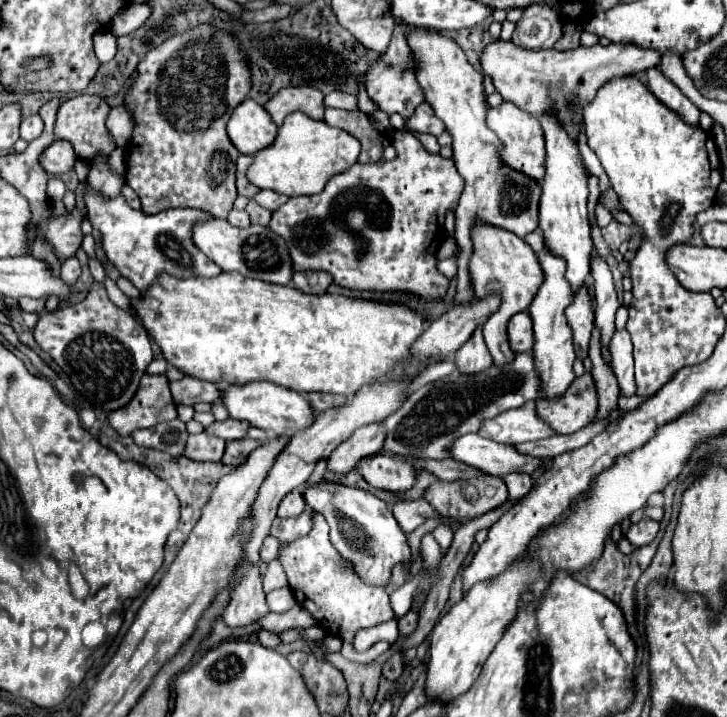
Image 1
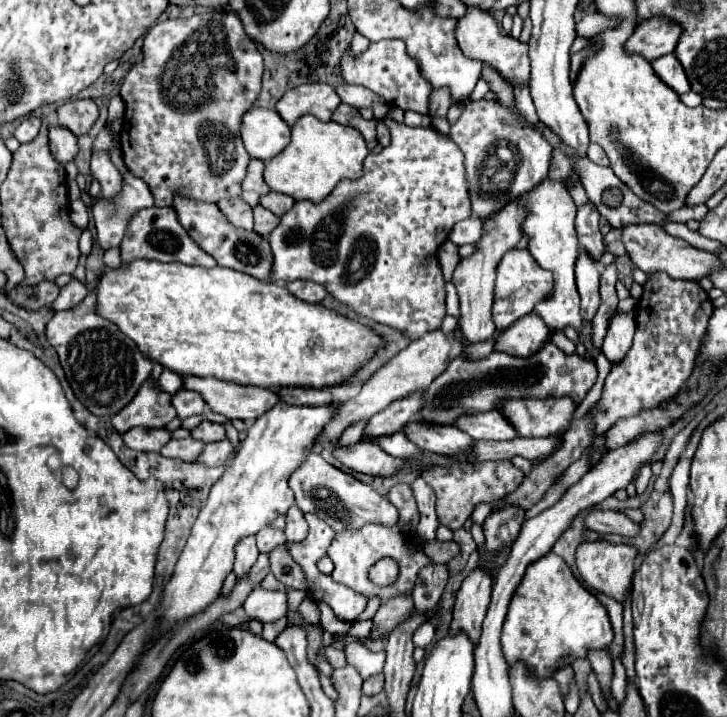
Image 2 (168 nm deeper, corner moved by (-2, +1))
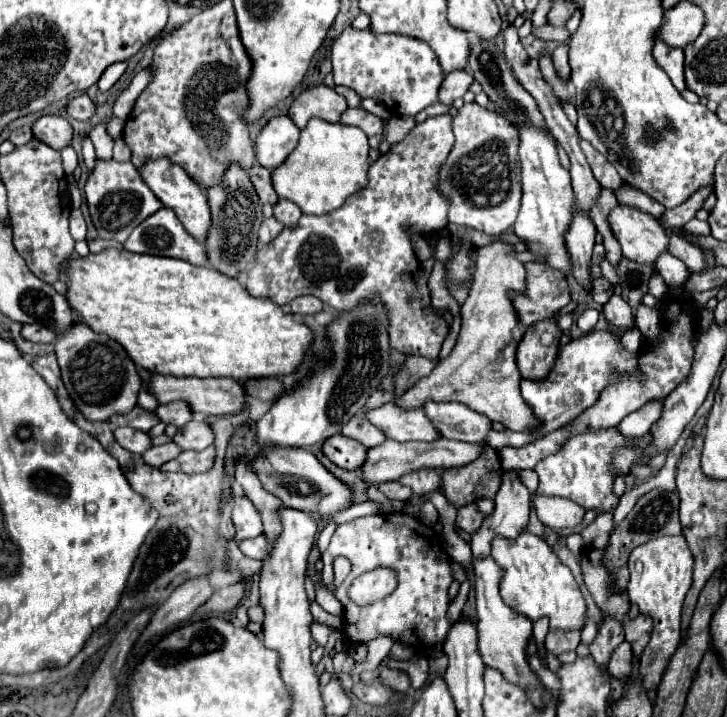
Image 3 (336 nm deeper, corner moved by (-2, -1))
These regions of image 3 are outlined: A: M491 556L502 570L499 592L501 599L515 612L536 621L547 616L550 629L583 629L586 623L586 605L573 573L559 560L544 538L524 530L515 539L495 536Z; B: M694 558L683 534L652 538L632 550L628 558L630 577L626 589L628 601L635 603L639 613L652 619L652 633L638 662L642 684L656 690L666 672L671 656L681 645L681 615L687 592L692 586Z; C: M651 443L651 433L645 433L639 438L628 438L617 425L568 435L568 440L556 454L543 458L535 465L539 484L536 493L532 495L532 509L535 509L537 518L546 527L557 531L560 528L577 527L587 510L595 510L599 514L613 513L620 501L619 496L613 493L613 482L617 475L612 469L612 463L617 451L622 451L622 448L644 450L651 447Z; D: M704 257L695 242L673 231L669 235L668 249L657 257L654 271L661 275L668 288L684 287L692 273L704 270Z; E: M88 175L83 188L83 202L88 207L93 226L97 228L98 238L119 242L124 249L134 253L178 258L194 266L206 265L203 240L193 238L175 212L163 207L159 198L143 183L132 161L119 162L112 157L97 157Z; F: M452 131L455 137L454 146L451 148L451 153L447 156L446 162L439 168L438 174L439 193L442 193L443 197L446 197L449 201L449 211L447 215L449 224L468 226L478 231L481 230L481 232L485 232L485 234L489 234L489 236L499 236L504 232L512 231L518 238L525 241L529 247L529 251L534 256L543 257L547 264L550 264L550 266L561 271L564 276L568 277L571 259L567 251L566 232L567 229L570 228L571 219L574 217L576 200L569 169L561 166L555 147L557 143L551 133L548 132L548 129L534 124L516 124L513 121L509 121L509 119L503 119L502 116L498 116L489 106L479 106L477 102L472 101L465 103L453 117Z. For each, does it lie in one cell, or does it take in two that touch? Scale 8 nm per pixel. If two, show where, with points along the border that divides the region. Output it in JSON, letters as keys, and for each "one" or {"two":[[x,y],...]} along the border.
{"A":"one","B":"one","C":{"two":[[536,493],[548,496],[561,495],[564,498],[572,499],[585,511]]},"D":{"two":[[668,249],[677,257],[687,268]]},"E":{"two":[[162,207],[147,216],[122,243]]},"F":{"two":[[510,121],[518,137],[517,154],[521,182],[520,204],[510,230]]}}

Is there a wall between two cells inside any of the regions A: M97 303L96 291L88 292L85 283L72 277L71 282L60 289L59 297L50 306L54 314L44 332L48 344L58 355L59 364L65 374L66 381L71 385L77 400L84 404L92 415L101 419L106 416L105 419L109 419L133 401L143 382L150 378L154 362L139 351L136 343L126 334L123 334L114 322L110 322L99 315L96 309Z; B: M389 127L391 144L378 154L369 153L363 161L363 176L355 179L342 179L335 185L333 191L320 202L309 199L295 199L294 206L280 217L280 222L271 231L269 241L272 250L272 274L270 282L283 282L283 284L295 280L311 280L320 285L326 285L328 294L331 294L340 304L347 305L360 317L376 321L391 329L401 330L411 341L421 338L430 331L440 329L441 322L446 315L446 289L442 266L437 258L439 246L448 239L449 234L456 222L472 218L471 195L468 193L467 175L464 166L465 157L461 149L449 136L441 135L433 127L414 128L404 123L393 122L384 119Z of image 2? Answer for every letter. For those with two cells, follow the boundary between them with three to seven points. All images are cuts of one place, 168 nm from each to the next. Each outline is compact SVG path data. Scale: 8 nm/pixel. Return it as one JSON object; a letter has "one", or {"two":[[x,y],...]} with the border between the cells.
{"A":{"two":[[88,293],[73,307],[54,311]]},"B":"one"}

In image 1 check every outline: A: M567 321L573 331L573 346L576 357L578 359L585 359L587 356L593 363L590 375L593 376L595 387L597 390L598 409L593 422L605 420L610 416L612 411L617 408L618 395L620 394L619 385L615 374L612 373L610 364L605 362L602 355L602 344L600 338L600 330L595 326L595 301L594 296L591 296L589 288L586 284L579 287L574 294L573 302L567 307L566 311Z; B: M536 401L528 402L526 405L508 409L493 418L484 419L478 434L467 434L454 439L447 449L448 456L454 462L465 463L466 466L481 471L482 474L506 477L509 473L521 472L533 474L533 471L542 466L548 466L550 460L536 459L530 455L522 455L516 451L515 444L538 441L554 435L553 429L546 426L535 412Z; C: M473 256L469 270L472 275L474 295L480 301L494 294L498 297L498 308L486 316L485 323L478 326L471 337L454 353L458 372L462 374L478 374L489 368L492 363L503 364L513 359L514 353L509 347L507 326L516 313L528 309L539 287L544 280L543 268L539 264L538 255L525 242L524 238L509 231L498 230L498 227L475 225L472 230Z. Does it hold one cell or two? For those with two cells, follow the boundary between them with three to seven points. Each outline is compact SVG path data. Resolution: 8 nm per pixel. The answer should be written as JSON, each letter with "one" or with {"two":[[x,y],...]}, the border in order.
{"A":{"two":[[594,325],[589,337],[588,355]]},"B":{"two":[[477,434],[484,438],[513,446]]},"C":{"two":[[482,326],[481,334],[492,362]]}}

